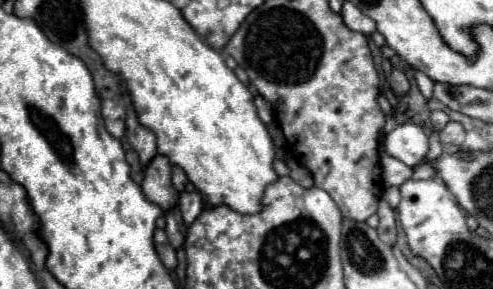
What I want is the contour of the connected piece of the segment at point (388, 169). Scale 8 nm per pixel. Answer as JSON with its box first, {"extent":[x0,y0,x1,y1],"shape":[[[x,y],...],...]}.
{"extent":[380,142,413,186],"shape":[[[384,142],[380,147],[380,161],[385,186],[401,186],[405,180],[409,180],[413,176],[411,166],[405,166],[403,162],[399,162],[399,160],[385,154]]]}

